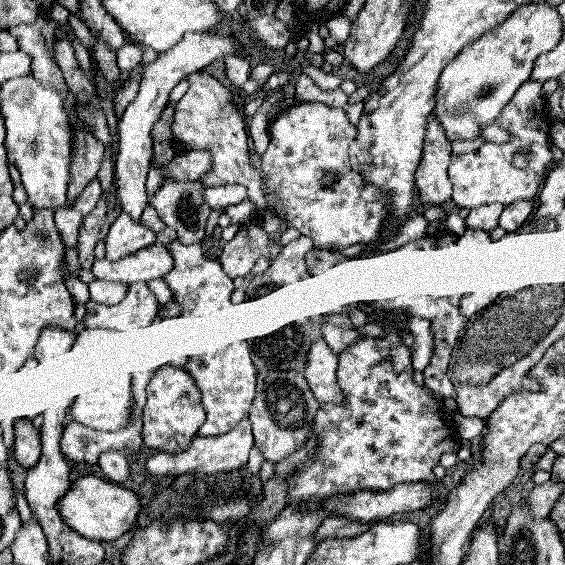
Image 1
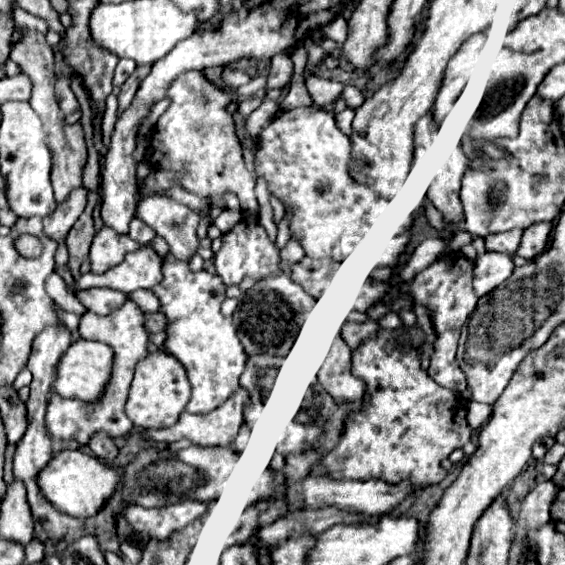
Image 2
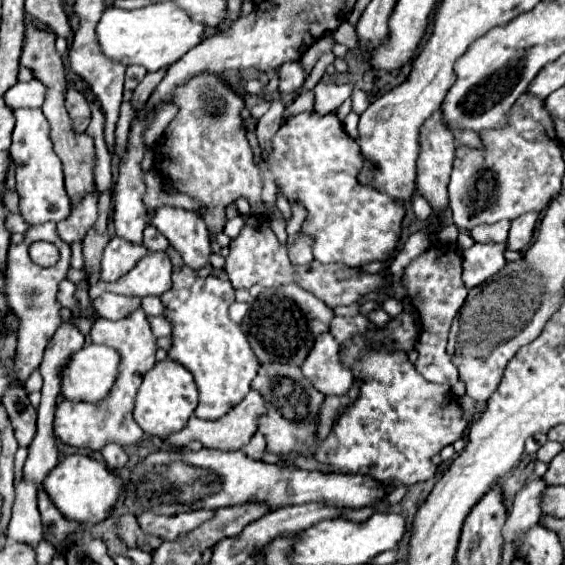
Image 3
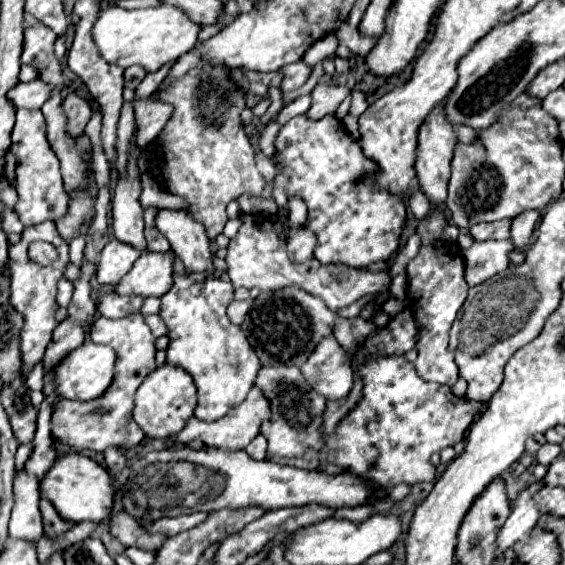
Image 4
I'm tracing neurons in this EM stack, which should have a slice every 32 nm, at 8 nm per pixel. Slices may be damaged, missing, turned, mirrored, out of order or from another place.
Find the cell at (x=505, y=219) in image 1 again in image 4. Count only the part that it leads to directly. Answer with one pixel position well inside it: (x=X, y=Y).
(x=523, y=227)

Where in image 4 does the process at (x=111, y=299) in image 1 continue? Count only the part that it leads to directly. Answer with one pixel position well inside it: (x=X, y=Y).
(x=112, y=307)

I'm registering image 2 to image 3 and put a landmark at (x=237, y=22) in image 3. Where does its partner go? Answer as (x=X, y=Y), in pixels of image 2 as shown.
(x=225, y=16)

